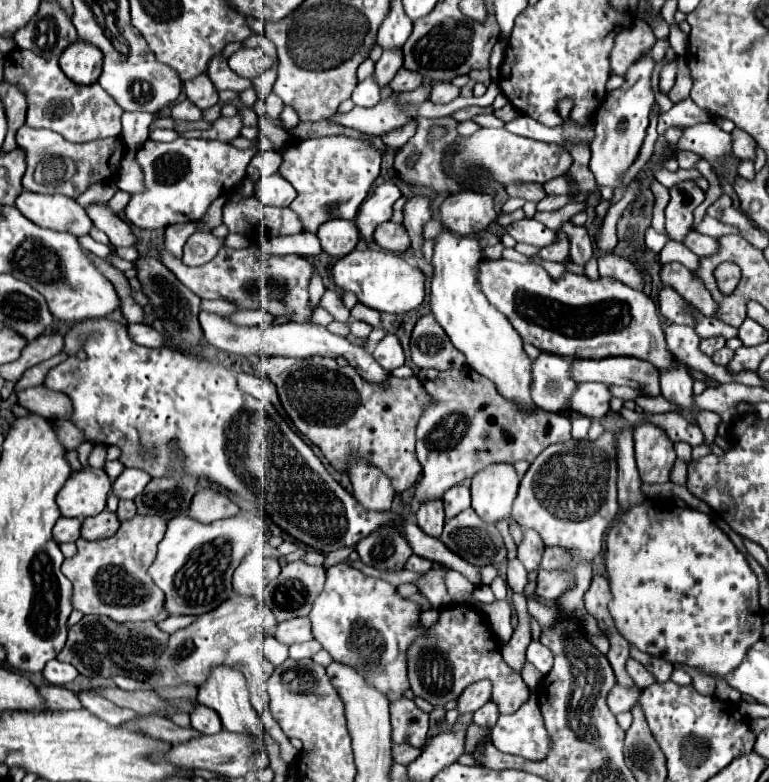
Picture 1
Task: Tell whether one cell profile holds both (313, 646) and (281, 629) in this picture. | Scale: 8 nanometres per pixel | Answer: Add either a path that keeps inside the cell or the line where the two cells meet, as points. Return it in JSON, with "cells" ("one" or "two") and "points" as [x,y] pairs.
{"cells":"two","points":[[289,646],[296,645],[299,643],[306,643],[307,641],[314,640]]}

